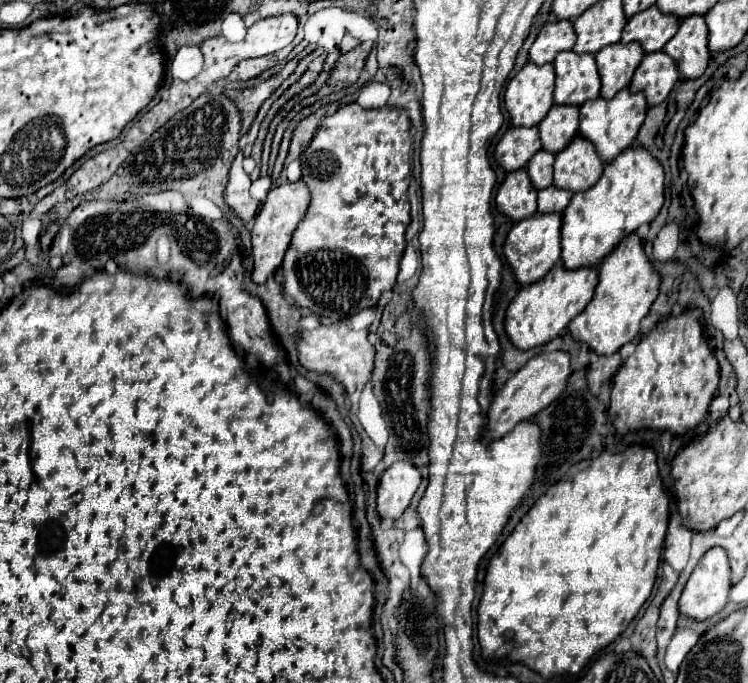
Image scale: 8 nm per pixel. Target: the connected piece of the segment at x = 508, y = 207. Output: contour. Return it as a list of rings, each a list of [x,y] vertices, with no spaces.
[[[510,171],[496,193],[496,205],[510,219],[520,221],[536,213],[536,187],[526,171]]]

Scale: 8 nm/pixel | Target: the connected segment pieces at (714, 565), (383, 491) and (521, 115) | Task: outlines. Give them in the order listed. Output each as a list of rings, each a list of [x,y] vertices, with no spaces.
[[[712,547],[708,549],[700,563],[696,565],[696,569],[692,571],[682,597],[680,597],[680,613],[692,617],[692,619],[708,619],[712,615],[716,615],[718,611],[722,611],[722,607],[728,603],[728,595],[730,595],[730,587],[732,587],[732,577],[730,577],[730,563],[728,563],[728,555],[722,547]]]
[[[408,461],[392,463],[378,483],[378,513],[382,519],[398,519],[420,485],[420,471]]]
[[[526,63],[518,71],[518,75],[510,79],[504,93],[504,105],[512,117],[512,123],[516,127],[538,125],[554,105],[552,91],[554,91],[552,63],[550,65]]]

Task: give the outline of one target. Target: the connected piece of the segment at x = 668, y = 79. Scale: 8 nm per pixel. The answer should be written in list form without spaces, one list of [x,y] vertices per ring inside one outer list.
[[[656,51],[656,55],[644,55],[632,77],[630,89],[642,91],[646,95],[648,105],[654,107],[668,97],[668,93],[678,81],[680,73],[674,59],[664,51]]]

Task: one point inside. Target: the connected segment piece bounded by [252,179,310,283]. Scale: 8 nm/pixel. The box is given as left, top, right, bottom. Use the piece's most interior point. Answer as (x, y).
(284, 208)

